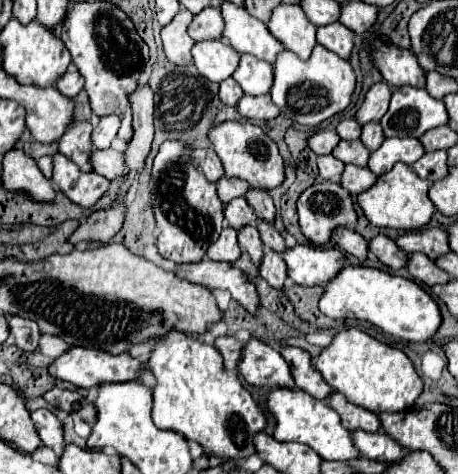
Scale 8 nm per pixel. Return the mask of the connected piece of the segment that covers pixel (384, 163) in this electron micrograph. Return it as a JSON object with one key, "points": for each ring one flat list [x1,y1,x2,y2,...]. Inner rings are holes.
{"points":[[390,137,386,139,380,149,376,149,376,153,370,155,370,163,368,167,372,169,374,175,384,175,392,169,392,165,396,165,398,161,412,165,416,163,422,155,424,155,424,147,418,139,400,139,400,137]]}

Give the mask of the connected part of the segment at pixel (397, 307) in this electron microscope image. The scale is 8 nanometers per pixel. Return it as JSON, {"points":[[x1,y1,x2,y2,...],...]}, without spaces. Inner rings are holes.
{"points":[[346,265,332,283,324,287,320,311,330,319,364,319,380,327,388,335,412,343,430,341,442,325,438,303,414,281,390,275,380,269]]}

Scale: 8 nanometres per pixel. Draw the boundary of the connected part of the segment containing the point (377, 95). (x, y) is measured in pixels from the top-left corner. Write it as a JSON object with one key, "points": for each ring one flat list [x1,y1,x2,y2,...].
{"points":[[380,81,380,83,372,85,370,91,366,93,366,99,364,99,362,107,356,113,356,121,360,125,366,125,370,121,380,121,382,115,388,111,390,95,392,95,392,89,390,89,388,83]]}

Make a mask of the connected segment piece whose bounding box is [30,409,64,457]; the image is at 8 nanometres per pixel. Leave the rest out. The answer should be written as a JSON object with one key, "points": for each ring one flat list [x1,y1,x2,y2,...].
{"points":[[36,409,30,413,30,419,32,419,34,429,36,429,38,437,42,439,42,443,46,447,52,447,56,451,56,455,60,457,64,439,62,439,62,423,56,419,56,415,50,409]]}

